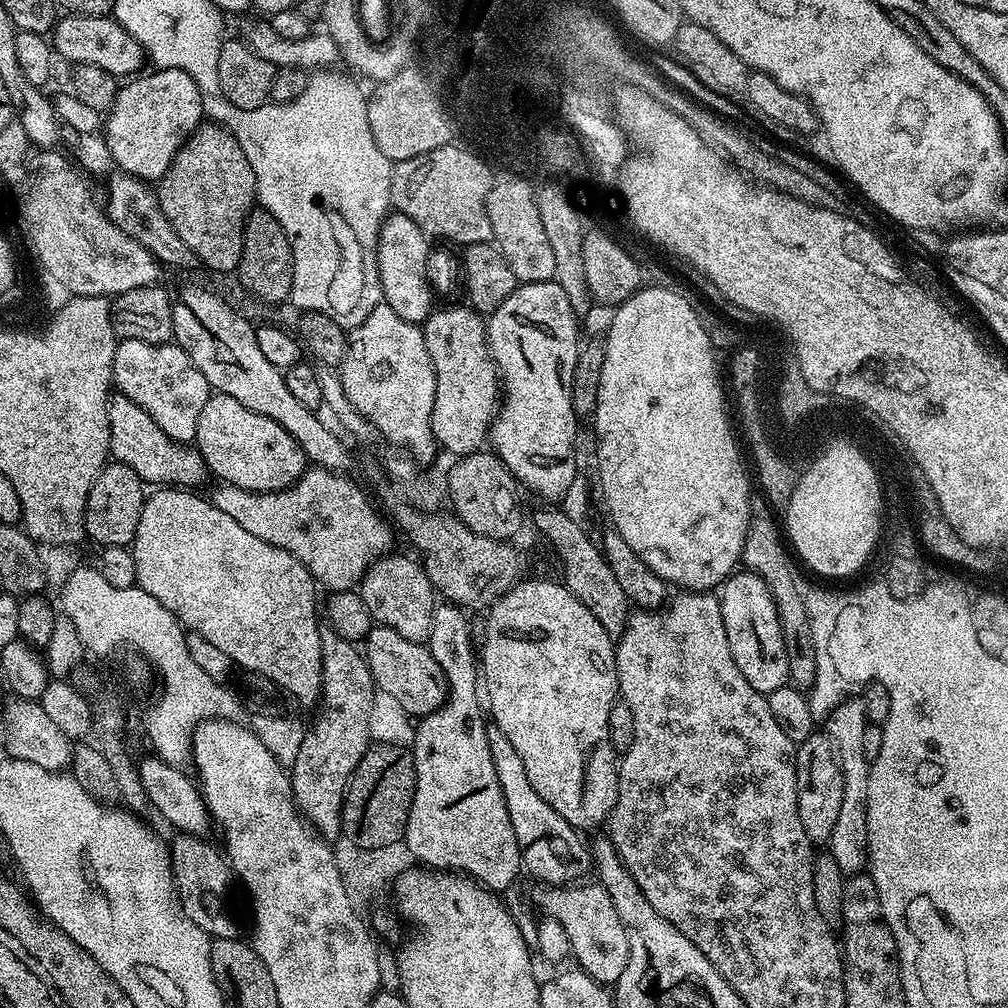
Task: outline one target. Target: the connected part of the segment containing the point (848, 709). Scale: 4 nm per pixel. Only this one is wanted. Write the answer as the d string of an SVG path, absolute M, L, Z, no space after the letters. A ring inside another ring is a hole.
M863 695L851 696L842 706L829 714L826 733L839 756L841 776L844 779L842 806L839 807L838 822L826 841L826 852L833 856L845 877L863 873L868 867L868 831L866 830L866 790L868 789L869 764L862 758L862 730L866 730L868 719L864 713Z

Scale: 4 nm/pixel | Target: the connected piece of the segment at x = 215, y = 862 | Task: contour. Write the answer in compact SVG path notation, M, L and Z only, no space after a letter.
M176 832L170 840L172 853L172 874L176 882L176 892L180 895L180 904L184 913L198 927L212 938L241 939L240 916L236 913L236 904L232 901L234 873L228 866L225 853L211 844L211 839Z

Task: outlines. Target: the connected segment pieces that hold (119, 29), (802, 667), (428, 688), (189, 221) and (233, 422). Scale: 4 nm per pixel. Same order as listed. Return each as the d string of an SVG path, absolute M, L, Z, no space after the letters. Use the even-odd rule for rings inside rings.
M61 15L50 33L50 43L55 55L59 59L61 56L62 59L69 60L70 65L98 66L117 78L128 78L139 73L141 71L140 63L145 63L146 60L146 53L140 43L111 15Z
M757 515L748 525L742 564L747 571L766 582L778 614L784 653L788 655L788 679L791 687L807 690L811 688L816 673L814 638L810 634L810 618L806 614L804 592L792 581L792 568L788 565L788 556L784 553L783 546L780 545L780 536L782 540L781 529L779 532L766 517Z
M375 625L365 636L362 651L377 689L409 717L423 718L443 706L448 698L448 679L443 665L434 661L424 644L410 642L389 627Z
M211 122L201 123L172 159L168 173L158 181L158 197L162 214L170 218L170 226L174 226L182 242L194 250L201 265L205 264L212 272L235 273L239 269L244 245L244 221L256 200L256 175L254 170L250 170L250 162L246 162L246 154L242 154L242 146L238 146L227 128Z
M219 394L209 395L206 406L202 406L202 414L198 418L198 430L194 447L204 460L209 473L217 481L234 486L242 486L242 490L251 492L280 492L284 488L290 488L302 473L306 471L304 451L290 438L278 422L266 418L262 414L254 414L254 410L246 410L238 398L230 398Z

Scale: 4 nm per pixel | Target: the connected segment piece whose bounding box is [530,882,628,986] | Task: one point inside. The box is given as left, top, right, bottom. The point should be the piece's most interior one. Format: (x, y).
(597, 939)

